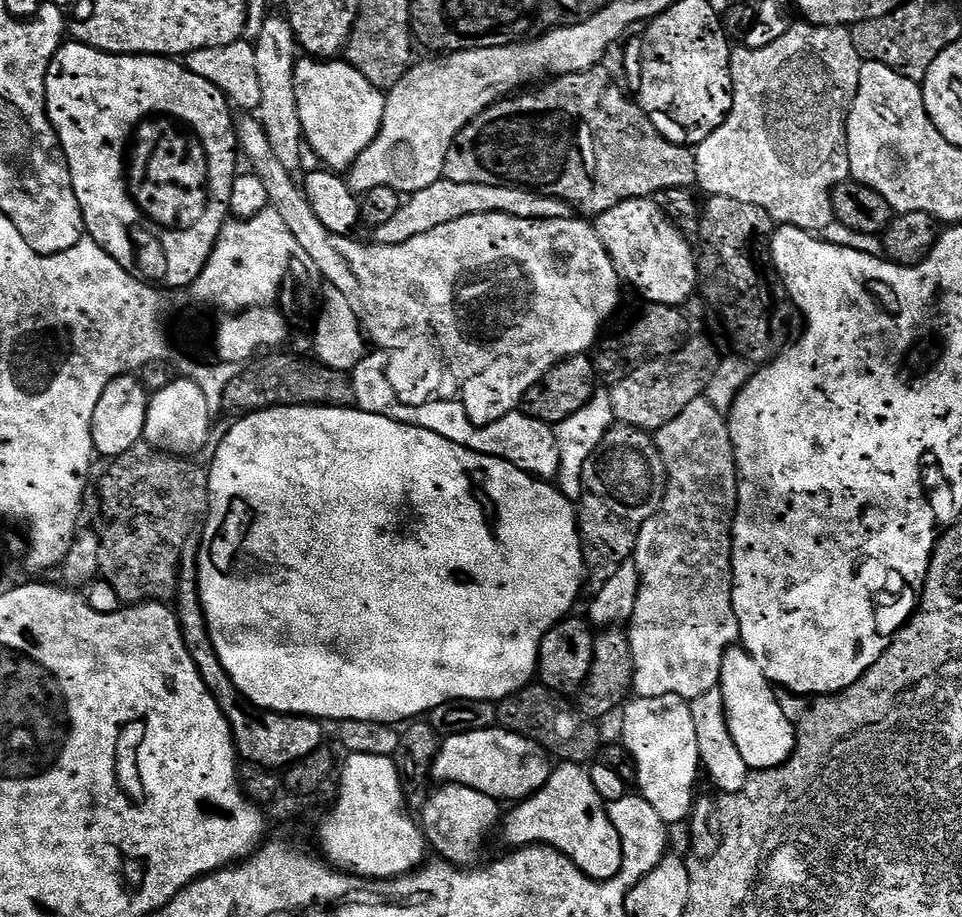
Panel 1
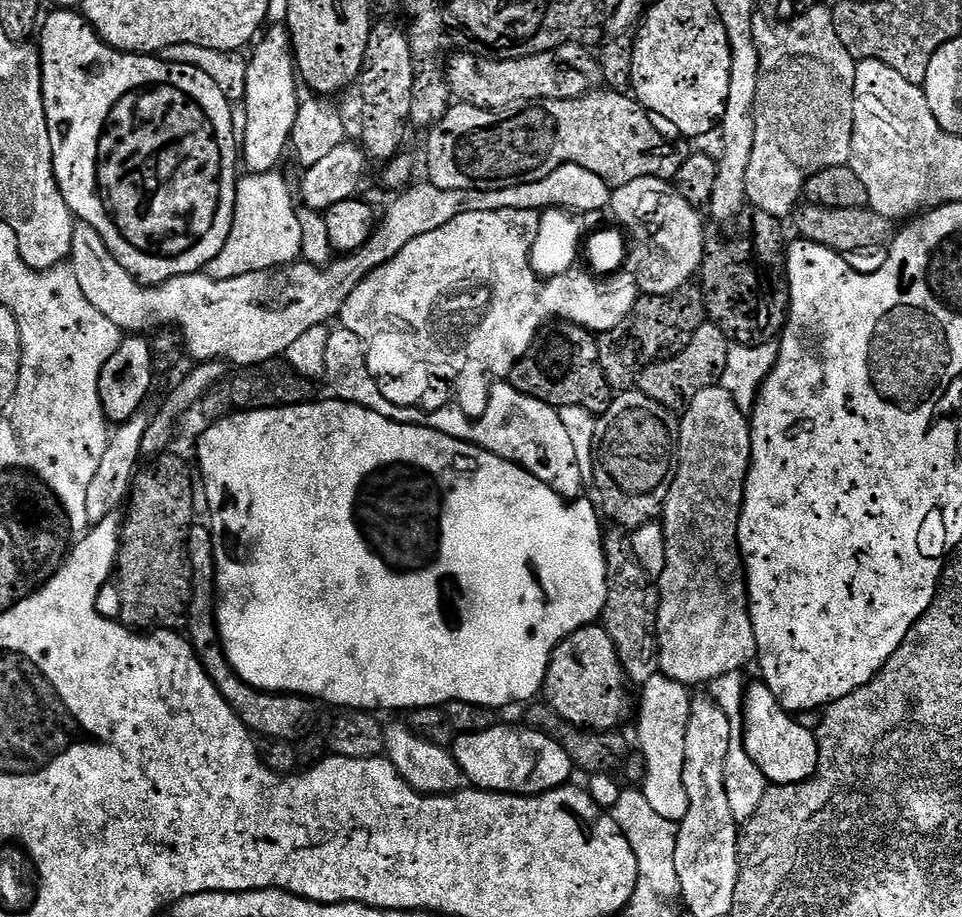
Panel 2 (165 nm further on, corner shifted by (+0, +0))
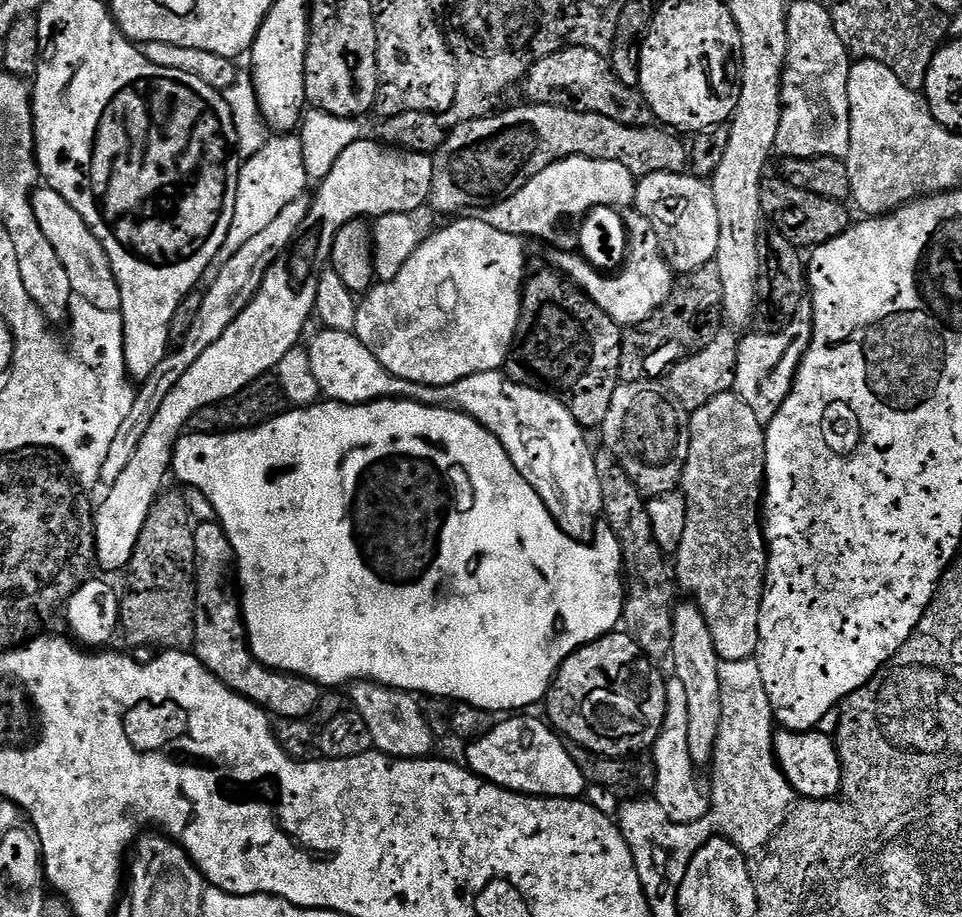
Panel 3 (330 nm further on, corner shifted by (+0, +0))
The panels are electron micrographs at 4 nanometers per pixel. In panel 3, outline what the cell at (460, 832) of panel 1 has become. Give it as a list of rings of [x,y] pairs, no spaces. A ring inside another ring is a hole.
[[[362,680],[351,685],[351,707],[366,722],[375,751],[385,756],[395,756],[398,760],[423,760],[431,757],[434,737],[424,717],[421,701],[413,693],[399,692],[370,680]]]

